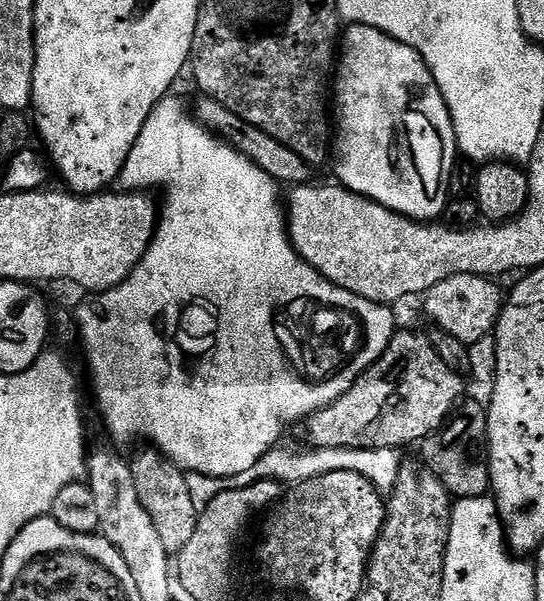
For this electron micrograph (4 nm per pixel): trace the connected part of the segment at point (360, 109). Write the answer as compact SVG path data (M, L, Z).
M353 23L345 26L342 38L338 43L338 62L334 67L334 163L336 159L336 175L340 178L337 179L339 186L347 187L348 190L367 199L373 199L378 205L399 215L405 215L408 219L436 221L443 216L444 206L448 204L450 198L448 182L451 181L452 170L456 167L456 155L458 156L456 130L452 124L446 101L442 97L430 69L424 64L424 59L410 45L406 45L370 25Z

